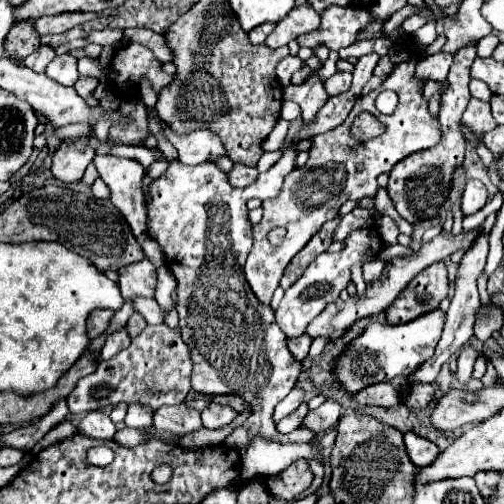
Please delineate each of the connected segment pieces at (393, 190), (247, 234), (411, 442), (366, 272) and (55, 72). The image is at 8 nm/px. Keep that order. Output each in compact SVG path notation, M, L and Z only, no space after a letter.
M477 41L461 47L455 55L453 55L453 65L449 69L447 81L449 81L449 89L441 96L441 111L439 111L439 125L441 125L441 141L439 145L425 149L425 151L417 151L409 157L405 157L401 163L397 163L393 167L393 171L389 173L389 185L387 191L391 195L391 199L397 201L397 211L403 219L407 219L409 223L417 223L421 219L429 219L433 217L441 203L447 199L449 195L449 185L451 185L451 175L453 169L461 165L463 155L465 155L465 137L461 133L461 125L463 112L465 111L471 94L467 89L469 83L469 67L473 63L473 59L477 57Z
M377 53L359 57L353 71L351 89L331 97L309 127L301 125L301 131L293 137L293 143L285 147L283 157L269 171L261 173L249 187L233 189L225 179L225 173L213 163L191 167L183 165L181 161L171 163L165 175L155 179L149 187L149 235L157 237L161 243L167 257L167 267L177 279L179 331L193 359L191 387L197 393L207 395L239 395L251 405L249 421L235 429L225 441L231 447L247 445L255 435L287 443L310 442L315 436L304 426L290 434L277 433L273 423L277 399L283 399L295 387L301 373L301 363L289 355L285 333L277 327L273 309L259 303L245 283L243 265L253 245L251 223L247 219L247 201L252 198L273 198L277 191L281 191L283 177L295 167L295 145L345 121L355 99L361 95L363 85L371 79L379 59L381 57Z
M407 431L403 435L403 441L405 441L405 449L407 449L407 455L411 459L411 463L415 463L417 467L425 467L429 463L433 463L433 459L439 455L439 447L411 431Z
M375 257L371 263L367 263L363 267L363 277L365 277L365 281L373 281L381 275L381 271L383 271L383 261L379 257Z
M63 53L59 57L55 57L47 71L45 71L53 81L65 85L65 87L73 87L75 81L79 79L79 73L77 73L77 59L73 59L69 53Z

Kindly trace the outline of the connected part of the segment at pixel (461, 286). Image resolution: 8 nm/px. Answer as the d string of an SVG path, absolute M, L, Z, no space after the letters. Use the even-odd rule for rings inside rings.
M495 213L487 217L487 221L481 225L483 231L481 231L481 235L477 237L477 243L473 243L473 247L471 247L471 249L463 255L463 259L459 261L459 267L457 267L457 281L455 281L455 295L453 295L453 299L451 299L451 307L449 307L449 313L447 313L447 321L445 321L443 335L441 335L441 339L439 339L437 347L435 347L433 357L427 359L425 363L421 363L421 365L417 367L417 371L413 371L411 375L405 377L405 383L401 385L401 395L403 395L403 399L407 397L407 393L409 393L409 389L411 389L413 385L417 385L417 383L433 383L433 381L437 379L437 373L439 373L441 365L447 363L449 357L451 357L455 351L459 351L459 349L473 337L475 313L477 313L477 307L481 305L481 303L479 303L479 291L477 291L477 277L479 277L479 275L483 273L483 269L485 269L485 261L487 261L487 253L489 253L489 243L487 243L487 239L489 239L489 231L491 231L493 223L495 223Z

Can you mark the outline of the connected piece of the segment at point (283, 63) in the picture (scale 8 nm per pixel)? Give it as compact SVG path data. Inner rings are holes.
M281 59L279 65L277 65L277 71L275 71L279 83L281 83L283 87L291 85L293 73L297 73L301 67L303 67L303 61L287 61L287 59Z

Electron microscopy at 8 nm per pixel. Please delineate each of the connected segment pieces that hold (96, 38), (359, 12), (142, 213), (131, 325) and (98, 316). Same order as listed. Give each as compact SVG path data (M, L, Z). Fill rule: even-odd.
M103 29L103 31L91 31L85 37L89 43L99 43L99 45L113 45L117 41L123 39L123 31L121 29Z
M329 7L321 15L321 25L319 29L305 33L299 37L301 47L319 47L325 45L327 49L339 51L343 47L353 45L353 39L357 37L357 31L369 23L369 13L367 9L361 7Z
M97 155L93 159L99 177L111 189L111 201L129 223L135 237L147 233L147 199L143 191L143 167L133 159Z
M133 313L131 317L129 317L129 321L127 321L127 333L131 335L131 337L135 337L135 335L139 335L143 329L145 329L145 321L141 319L141 315L137 315L137 313Z
M97 309L89 315L87 319L87 335L89 339L95 339L97 335L101 335L105 331L105 327L109 325L109 319L113 317L113 311L109 309Z

